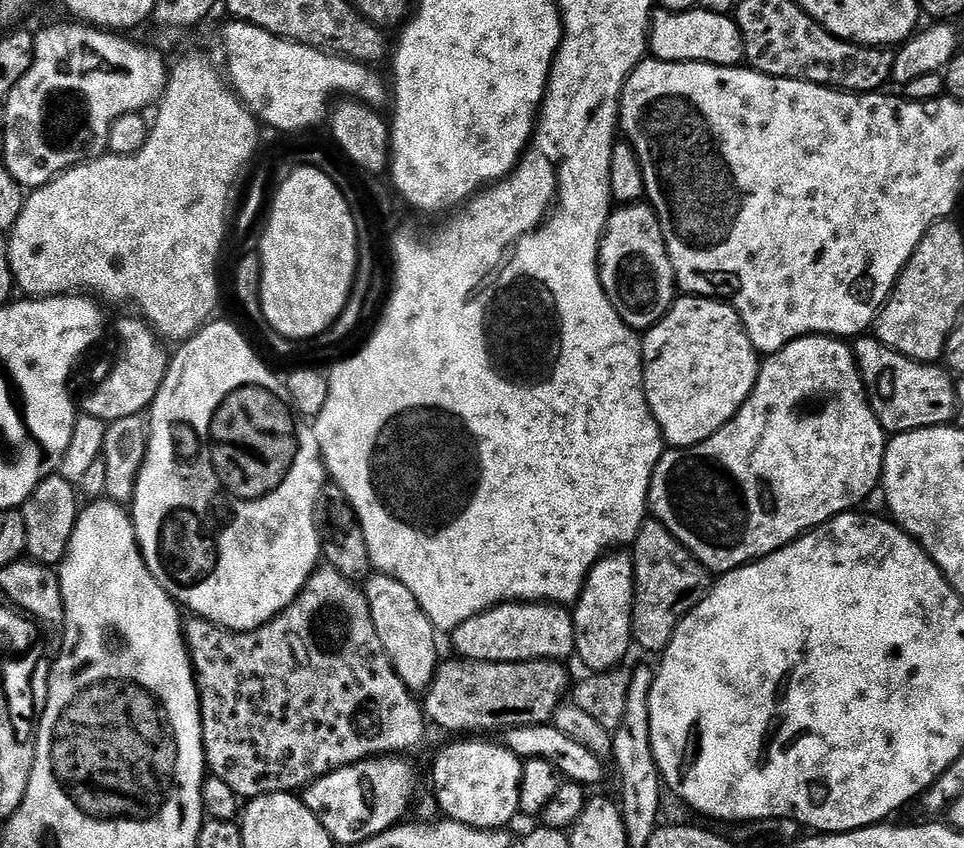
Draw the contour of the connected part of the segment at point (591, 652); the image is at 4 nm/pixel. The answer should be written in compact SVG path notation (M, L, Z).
M613 550L601 558L584 579L584 589L574 605L572 621L576 631L575 655L580 656L589 673L619 669L633 647L632 607L636 597L636 567L631 555Z

